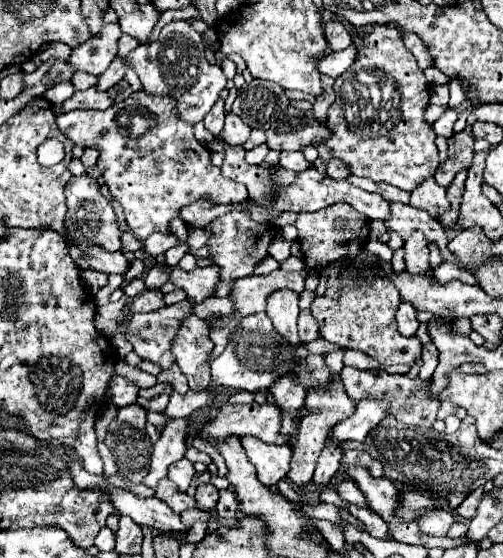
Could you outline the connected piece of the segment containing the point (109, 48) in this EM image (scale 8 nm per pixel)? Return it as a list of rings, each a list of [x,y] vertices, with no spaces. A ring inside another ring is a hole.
[[[104,24],[100,36],[88,40],[88,44],[86,44],[88,52],[78,52],[76,50],[74,62],[80,68],[92,68],[92,70],[82,70],[82,72],[88,72],[88,74],[94,74],[94,76],[102,74],[102,70],[114,60],[114,56],[118,52],[120,34],[122,32],[120,32],[118,24]],[[98,66],[102,66],[102,70]]]

